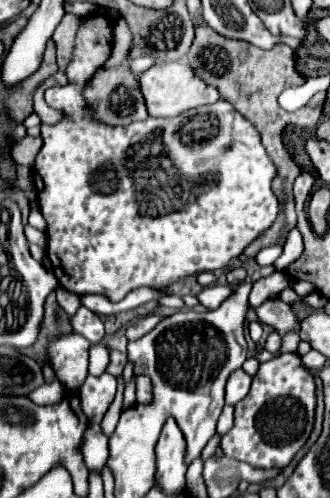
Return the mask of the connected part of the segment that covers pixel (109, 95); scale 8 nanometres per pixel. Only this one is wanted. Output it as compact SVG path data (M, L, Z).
M118 20L116 40L112 46L110 60L94 72L92 80L86 84L86 88L82 92L82 96L86 98L86 106L92 110L90 116L102 124L108 124L108 126L128 126L132 122L148 118L142 94L138 92L136 76L128 72L128 60L126 60L128 50L130 50L130 30L124 20Z

